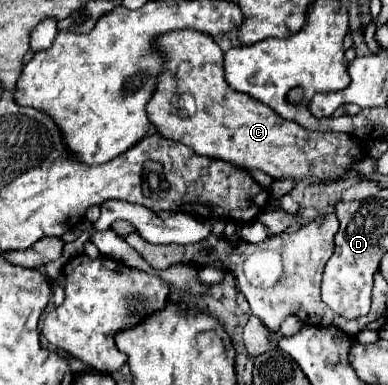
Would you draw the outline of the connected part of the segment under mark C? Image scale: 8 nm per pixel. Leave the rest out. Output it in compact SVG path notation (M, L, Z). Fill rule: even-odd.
M171 31L165 33L163 37L157 39L157 47L165 53L165 73L161 73L157 81L157 91L147 103L147 113L149 121L157 127L157 131L173 141L181 141L183 145L191 147L197 155L211 157L211 159L223 159L229 161L241 169L259 169L273 179L313 179L315 183L327 183L327 181L339 181L343 179L345 173L349 173L355 163L363 161L367 157L367 147L363 141L347 135L347 133L319 133L319 131L309 131L295 121L285 121L283 117L275 115L267 105L261 101L243 95L225 81L223 73L223 51L219 45L213 41L213 37L199 33L199 31ZM183 93L189 93L195 101L195 111L193 115L183 115L179 113L181 109L177 107L177 101Z

